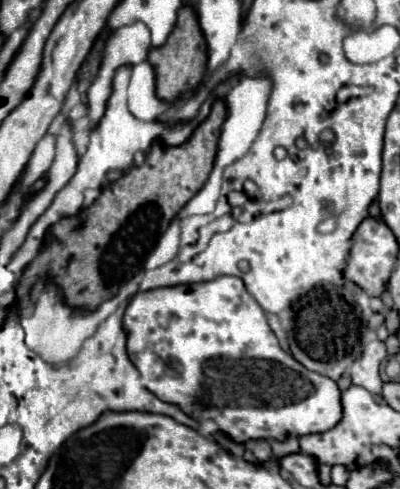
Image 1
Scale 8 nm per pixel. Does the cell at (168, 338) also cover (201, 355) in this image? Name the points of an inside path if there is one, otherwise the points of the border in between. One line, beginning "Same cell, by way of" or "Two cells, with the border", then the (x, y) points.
Same cell, by way of (171, 334), (179, 349)

